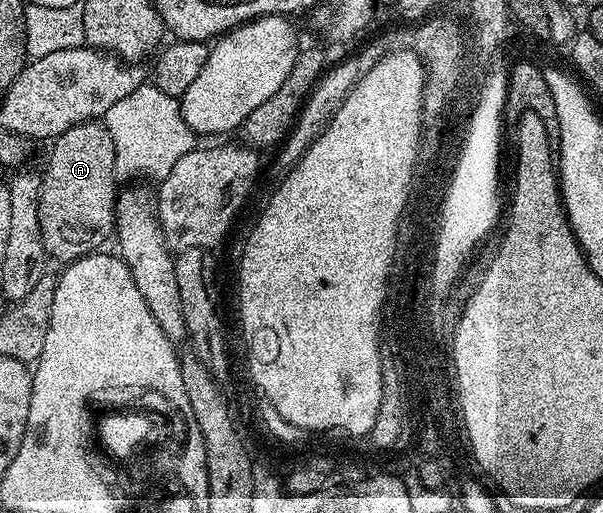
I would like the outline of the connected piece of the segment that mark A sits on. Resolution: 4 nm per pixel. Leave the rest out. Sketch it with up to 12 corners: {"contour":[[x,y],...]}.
{"contour":[[104,123],[52,141],[37,199],[60,262],[112,237],[119,177]]}

